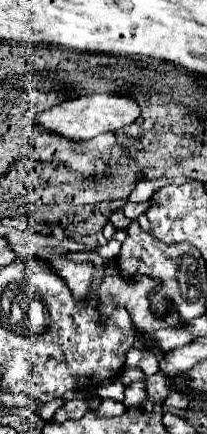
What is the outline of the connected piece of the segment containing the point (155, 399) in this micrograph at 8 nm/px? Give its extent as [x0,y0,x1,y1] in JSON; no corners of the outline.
[144,371,170,407]

